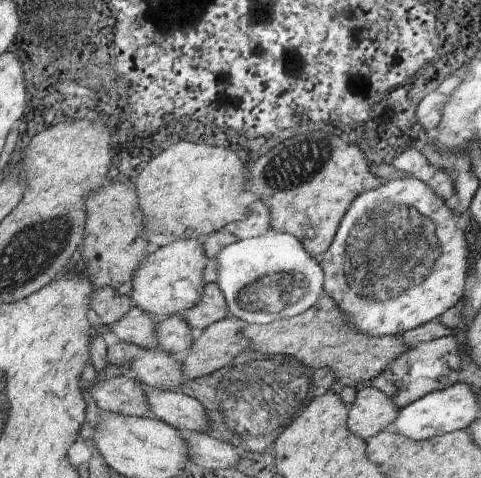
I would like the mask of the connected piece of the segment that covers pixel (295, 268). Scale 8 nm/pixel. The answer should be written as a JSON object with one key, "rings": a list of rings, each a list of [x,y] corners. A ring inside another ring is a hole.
{"rings":[[[269,231],[268,233],[261,234],[260,236],[254,238],[247,238],[239,240],[235,243],[230,244],[227,247],[224,247],[217,255],[217,285],[219,289],[223,292],[224,297],[226,298],[227,305],[230,309],[230,314],[240,318],[241,320],[248,321],[248,323],[253,324],[268,324],[275,323],[278,319],[285,319],[286,317],[296,316],[301,312],[311,309],[315,306],[320,299],[325,299],[325,269],[324,265],[321,263],[322,258],[317,255],[312,255],[307,248],[304,247],[304,243],[299,241],[297,236],[291,235],[289,233],[281,233]]]}

